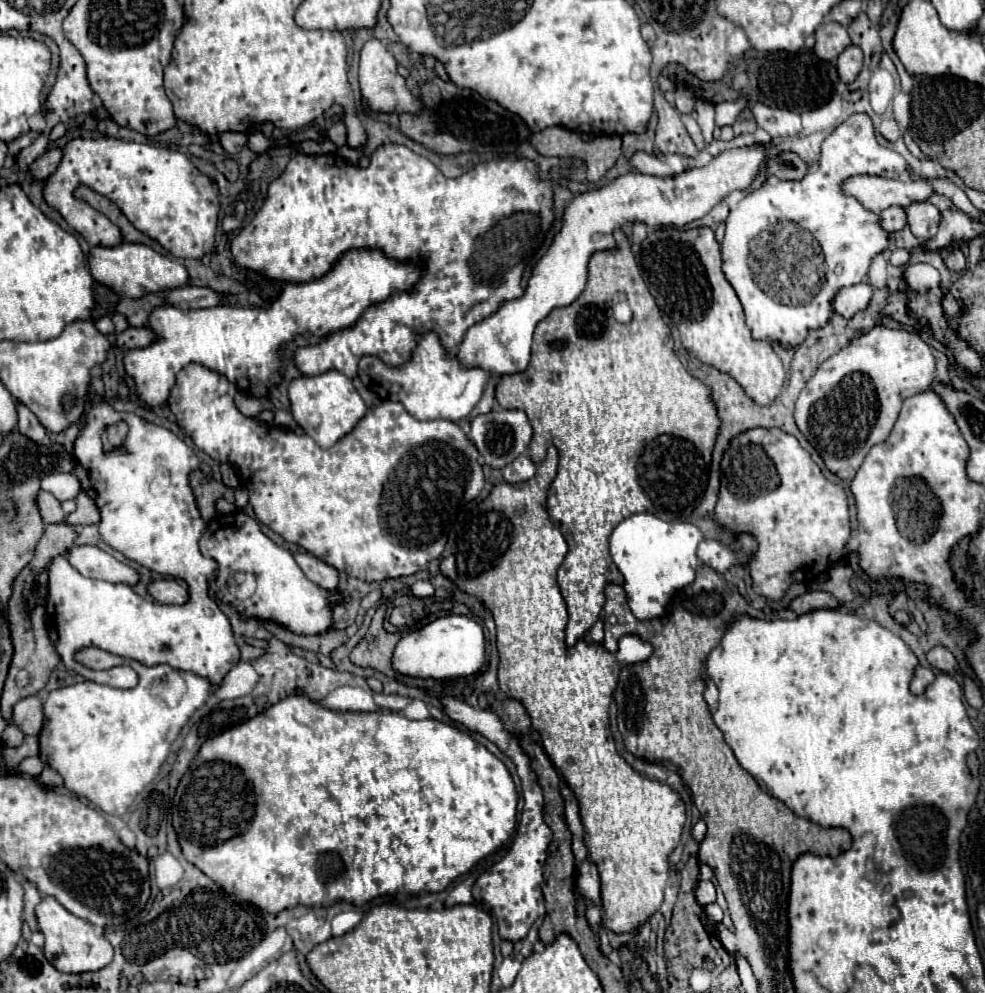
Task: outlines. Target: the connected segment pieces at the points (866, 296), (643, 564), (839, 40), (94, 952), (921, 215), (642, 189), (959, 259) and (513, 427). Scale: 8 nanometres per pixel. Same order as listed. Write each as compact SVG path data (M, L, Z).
M869 284L849 286L849 288L843 288L841 292L837 292L837 296L833 300L833 308L843 318L853 318L857 312L861 312L869 306L871 296L873 296L873 288Z
M647 512L633 514L633 516L625 518L613 530L613 534L611 534L611 558L625 578L623 590L627 596L627 604L637 620L653 620L653 618L663 616L669 608L671 596L677 590L693 584L695 572L701 566L701 562L697 558L697 546L701 540L703 540L703 536L701 536L697 526L687 524L687 522L665 522L665 520L659 520L657 516L647 514Z
M825 22L821 24L817 30L815 30L815 54L821 58L821 60L827 60L827 62L835 62L837 56L847 48L851 46L851 38L847 34L847 30L837 24L837 22Z
M49 896L43 898L35 906L35 916L37 916L39 930L45 936L45 946L43 946L45 958L57 970L67 972L67 974L81 974L81 972L101 970L113 960L113 946L105 940L105 936L97 932L93 924L89 924L87 920L81 920L73 916L69 910L65 910L55 898L49 898Z
M913 202L905 208L905 212L907 212L907 224L909 224L911 232L921 242L935 236L941 214L931 202Z
M747 146L727 150L711 162L700 160L700 151L693 166L677 176L651 176L629 172L617 176L611 184L583 192L571 200L561 216L561 230L553 236L543 258L533 266L525 294L503 302L497 312L473 324L459 344L459 360L465 366L481 366L495 376L523 372L531 358L531 338L537 322L541 322L555 306L569 306L585 288L589 258L599 250L609 250L613 230L627 222L645 222L649 226L685 226L705 216L729 192L745 190L757 176L767 148Z
M953 248L953 250L951 250L951 254L947 256L945 264L947 264L947 268L949 268L951 272L961 272L961 270L965 270L965 266L967 266L965 256L961 254L959 248Z
M501 410L501 412L489 412L489 414L475 416L471 420L469 438L477 446L477 450L483 456L487 466L503 468L503 466L511 464L517 456L525 454L525 450L531 442L531 434L533 434L533 428L527 420L525 412L521 412L521 410Z

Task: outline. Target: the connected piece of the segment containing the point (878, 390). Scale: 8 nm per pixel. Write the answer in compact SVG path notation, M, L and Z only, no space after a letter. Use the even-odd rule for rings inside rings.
M875 326L817 368L797 398L795 422L807 442L819 452L825 466L837 478L851 480L871 446L889 436L899 416L903 394L925 392L935 382L935 356L921 338L907 330Z

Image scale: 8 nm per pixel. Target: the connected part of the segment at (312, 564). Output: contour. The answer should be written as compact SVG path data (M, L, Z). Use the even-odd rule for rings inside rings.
M295 554L297 564L301 564L301 570L305 572L305 576L317 584L321 584L321 588L325 590L333 590L339 586L339 578L337 578L337 570L331 568L329 564L309 556L309 554Z

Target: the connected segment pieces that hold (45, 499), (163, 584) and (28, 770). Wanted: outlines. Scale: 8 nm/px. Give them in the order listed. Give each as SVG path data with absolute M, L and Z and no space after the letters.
M39 490L39 494L37 494L37 506L39 506L41 518L43 518L45 524L57 524L57 522L65 520L65 514L61 510L61 502L53 494Z
M157 580L149 586L149 594L161 604L185 604L189 600L189 592L185 586L175 580Z
M25 758L19 764L19 772L27 774L27 776L39 776L41 770L43 770L43 762L39 758Z

